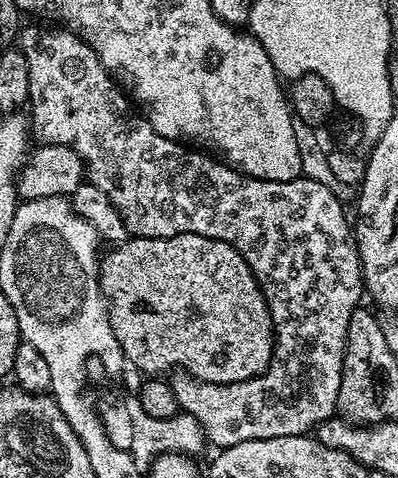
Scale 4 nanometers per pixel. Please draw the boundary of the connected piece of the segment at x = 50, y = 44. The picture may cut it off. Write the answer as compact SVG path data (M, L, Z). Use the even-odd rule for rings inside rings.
M41 24L45 26L29 26L25 31L22 29L19 34L19 48L23 52L23 56L27 56L27 68L29 69L29 101L28 105L33 106L33 118L31 114L31 126L37 134L41 137L40 141L42 143L53 145L59 144L60 146L66 146L71 148L76 152L81 161L85 164L85 172L87 175L87 181L91 184L95 184L95 188L100 188L103 192L107 192L107 200L111 200L111 204L115 204L115 208L119 212L119 216L123 216L125 221L125 226L129 229L130 235L134 238L163 238L163 237L175 237L180 233L197 233L199 236L213 237L215 240L225 241L229 245L233 245L235 249L238 250L239 255L243 256L243 260L250 265L251 272L255 277L257 277L257 285L260 286L263 296L265 297L265 303L269 309L269 315L273 321L273 358L269 361L269 367L264 370L261 374L257 375L256 378L248 378L242 382L228 382L227 384L219 384L218 382L204 382L196 378L194 374L188 372L177 372L168 379L171 384L171 388L175 392L175 400L179 400L182 411L184 413L190 414L191 416L197 418L199 424L201 425L202 432L205 434L206 439L210 443L214 442L217 448L224 448L226 446L234 446L235 444L243 444L247 440L263 440L264 438L278 438L279 436L295 436L296 434L308 435L310 431L325 422L326 419L334 417L335 411L337 410L337 397L339 396L339 384L341 383L341 373L343 372L343 356L345 355L345 342L347 341L347 328L349 327L349 321L354 312L362 305L361 294L363 298L363 275L361 273L361 257L357 255L357 248L354 239L351 237L351 222L345 219L345 210L341 207L341 202L337 199L338 191L332 186L324 186L321 183L317 183L313 179L307 177L299 177L295 180L287 180L286 182L272 182L271 180L259 180L258 178L252 178L250 174L242 174L239 170L234 170L232 166L226 164L224 161L218 160L216 157L210 156L208 153L202 152L197 148L186 149L184 145L180 142L172 142L167 140L167 136L159 136L159 132L155 132L155 128L151 128L151 124L144 118L134 107L131 105L130 99L127 97L126 91L122 89L120 85L115 81L112 74L106 70L105 65L103 65L97 58L97 54L93 49L86 44L78 34L72 34L71 31L64 28L54 28L49 24Z

